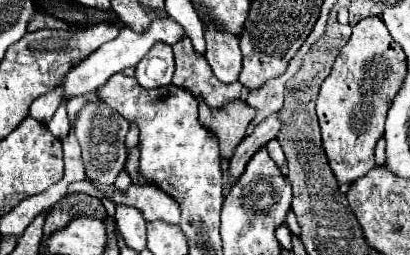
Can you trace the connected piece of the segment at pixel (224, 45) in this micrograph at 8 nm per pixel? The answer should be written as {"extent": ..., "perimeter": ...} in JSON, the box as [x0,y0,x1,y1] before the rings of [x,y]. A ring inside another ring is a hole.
{"extent":[205,25,241,83],"perimeter":[[[215,25],[205,27],[207,41],[207,61],[215,73],[215,77],[223,83],[233,83],[241,71],[241,51],[239,39],[233,33],[223,33],[223,29],[215,31]]]}

